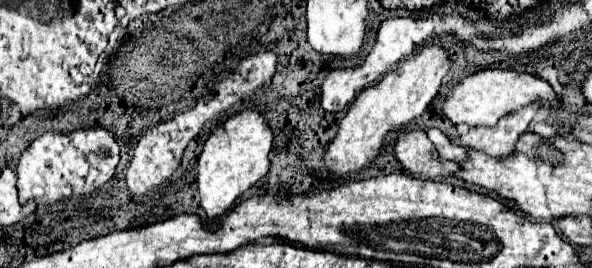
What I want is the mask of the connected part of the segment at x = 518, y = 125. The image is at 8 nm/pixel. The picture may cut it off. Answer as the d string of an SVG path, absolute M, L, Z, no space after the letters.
M539 103L521 107L511 115L503 115L495 127L471 127L467 135L459 137L459 145L465 149L477 149L491 157L507 157L513 153L517 139L527 131Z

